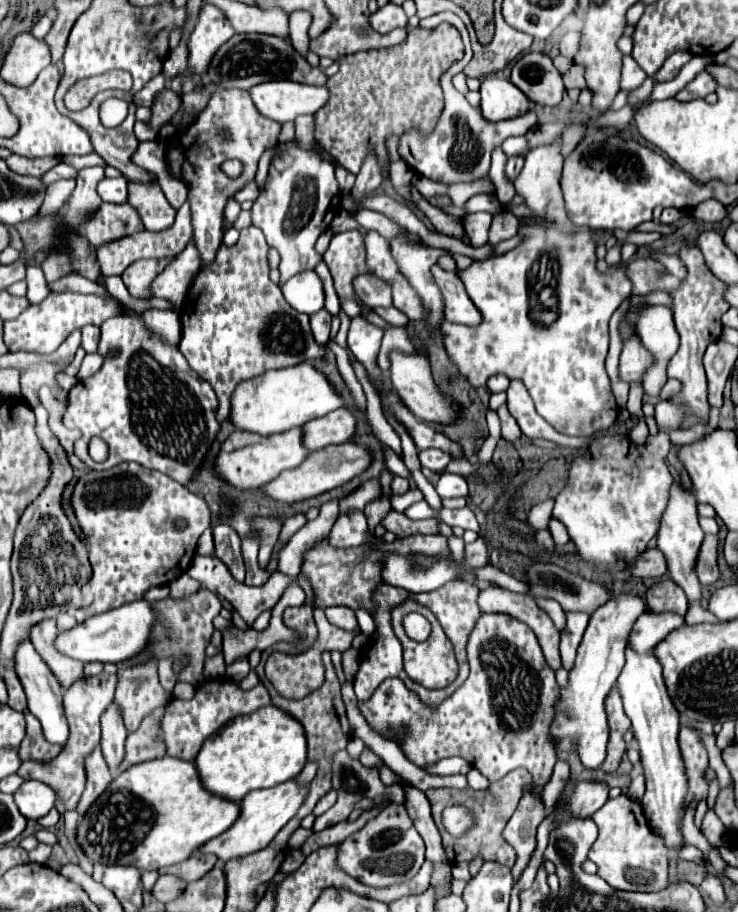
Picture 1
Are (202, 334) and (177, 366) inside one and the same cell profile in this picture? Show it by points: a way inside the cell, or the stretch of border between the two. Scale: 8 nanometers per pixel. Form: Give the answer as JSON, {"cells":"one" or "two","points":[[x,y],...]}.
{"cells":"two","points":[[178,346],[181,354],[187,359],[191,370],[196,372],[203,380],[209,382],[213,387],[218,398],[216,415],[220,423]]}

